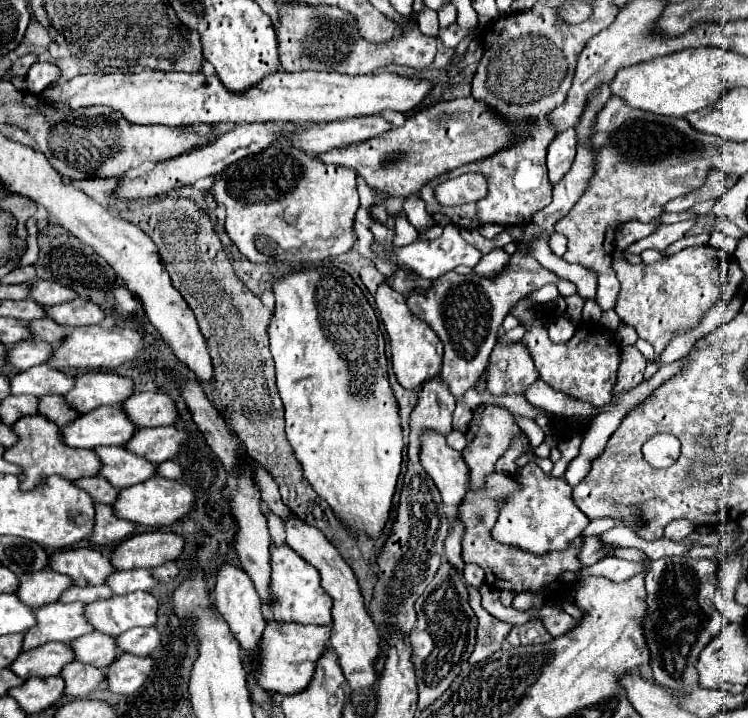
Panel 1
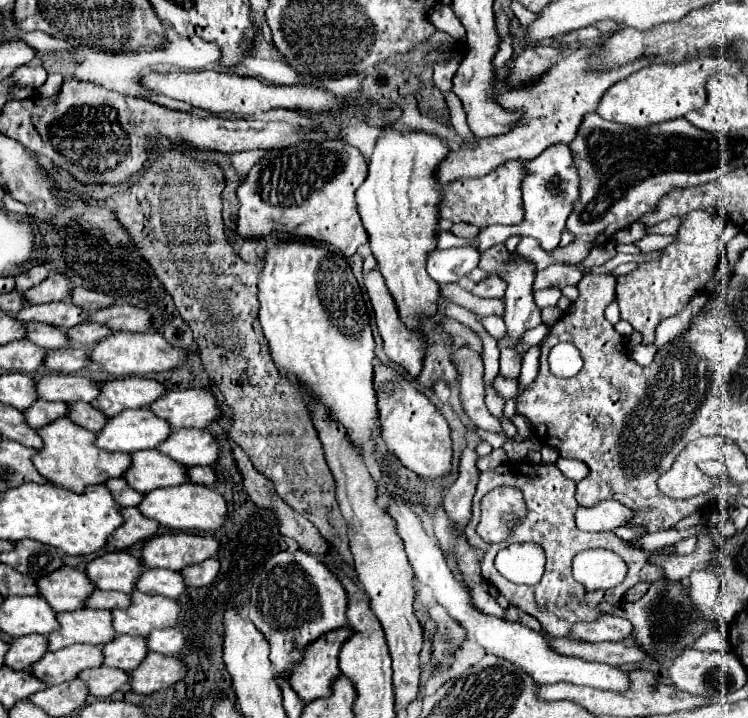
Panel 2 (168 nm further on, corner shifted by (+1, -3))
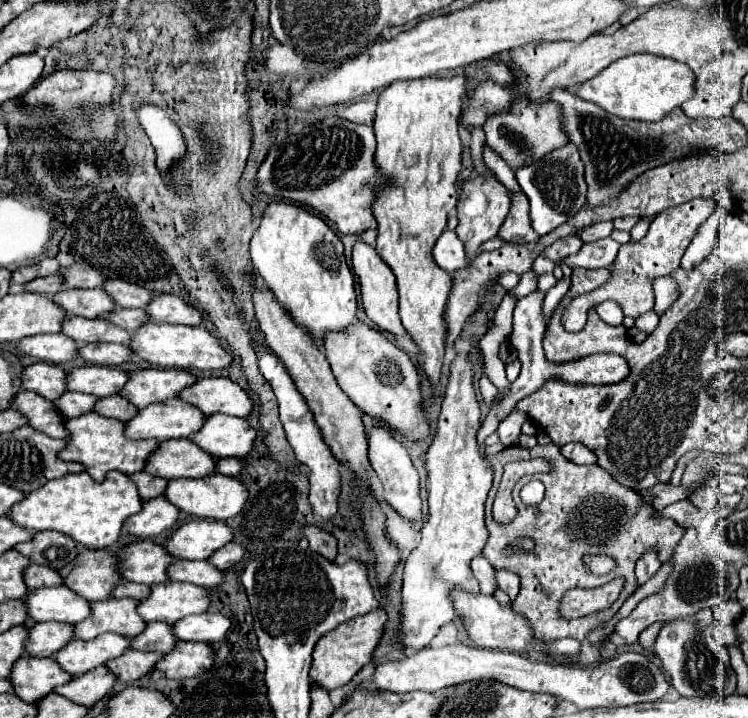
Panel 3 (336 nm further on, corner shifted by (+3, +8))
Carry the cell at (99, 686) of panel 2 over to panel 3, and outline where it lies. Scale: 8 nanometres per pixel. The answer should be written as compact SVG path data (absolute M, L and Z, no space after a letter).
M128 649L122 657L116 657L114 661L106 663L106 667L118 677L120 683L132 683L150 673L160 657L162 653L144 653Z

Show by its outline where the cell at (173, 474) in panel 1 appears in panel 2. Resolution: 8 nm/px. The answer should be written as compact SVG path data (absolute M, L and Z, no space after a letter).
M196 466L196 468L188 468L190 480L196 484L206 484L212 486L216 482L216 472L210 466Z

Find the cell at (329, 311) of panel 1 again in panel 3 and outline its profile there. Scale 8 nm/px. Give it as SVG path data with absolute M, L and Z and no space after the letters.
M290 203L268 205L250 241L250 257L258 277L282 301L286 313L302 329L310 329L316 343L324 341L332 331L348 329L356 321L354 275L346 265L342 241L320 217Z

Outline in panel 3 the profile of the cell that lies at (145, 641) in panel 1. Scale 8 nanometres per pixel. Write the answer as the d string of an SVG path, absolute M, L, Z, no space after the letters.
M202 613L202 615L190 615L182 617L182 621L176 621L172 625L174 637L180 641L222 641L230 629L230 619L218 613Z

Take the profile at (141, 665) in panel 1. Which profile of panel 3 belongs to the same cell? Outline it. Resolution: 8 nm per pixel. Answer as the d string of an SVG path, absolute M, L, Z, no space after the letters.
M178 641L176 647L154 665L154 671L164 673L166 679L186 679L198 677L214 661L214 653L206 643L186 643Z

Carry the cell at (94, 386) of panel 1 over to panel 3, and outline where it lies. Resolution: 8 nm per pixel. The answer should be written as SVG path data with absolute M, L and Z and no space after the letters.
M142 369L128 375L126 385L118 395L128 397L134 407L144 409L150 403L176 397L184 387L192 385L196 377L180 369Z

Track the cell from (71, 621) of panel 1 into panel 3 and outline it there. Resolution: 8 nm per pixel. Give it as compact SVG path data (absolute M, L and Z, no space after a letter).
M106 599L90 603L90 617L74 625L76 639L92 639L102 633L116 633L124 637L138 635L146 623L136 613L136 599Z

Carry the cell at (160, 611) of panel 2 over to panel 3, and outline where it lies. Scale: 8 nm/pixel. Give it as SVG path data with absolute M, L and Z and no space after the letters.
M162 583L162 585L150 585L150 595L142 601L138 601L138 615L144 621L162 621L172 625L174 621L192 615L192 613L204 613L208 609L208 591L204 587L192 585L192 583Z

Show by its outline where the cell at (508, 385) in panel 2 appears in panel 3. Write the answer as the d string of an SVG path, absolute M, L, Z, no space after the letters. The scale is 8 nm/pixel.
M504 341L502 345L500 345L500 349L498 349L498 357L500 357L500 361L504 363L504 365L508 365L508 363L512 363L514 359L516 359L516 353L514 353L514 347L508 343L508 341Z

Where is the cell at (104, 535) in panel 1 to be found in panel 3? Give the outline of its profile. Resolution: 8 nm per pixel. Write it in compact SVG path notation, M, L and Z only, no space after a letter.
M154 497L142 503L142 509L138 515L126 519L124 531L134 537L160 535L176 523L178 513L180 511L172 503L168 503L164 497Z

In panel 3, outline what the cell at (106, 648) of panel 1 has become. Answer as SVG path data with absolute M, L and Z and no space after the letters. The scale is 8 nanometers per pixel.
M146 623L146 629L138 637L130 639L130 649L138 651L158 651L168 653L178 639L172 635L170 625L166 623Z

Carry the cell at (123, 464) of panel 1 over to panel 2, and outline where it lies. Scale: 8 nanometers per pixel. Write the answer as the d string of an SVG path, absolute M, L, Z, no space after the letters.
M158 450L152 452L134 452L132 468L124 474L128 484L138 492L150 492L166 486L180 486L190 482L188 468Z

